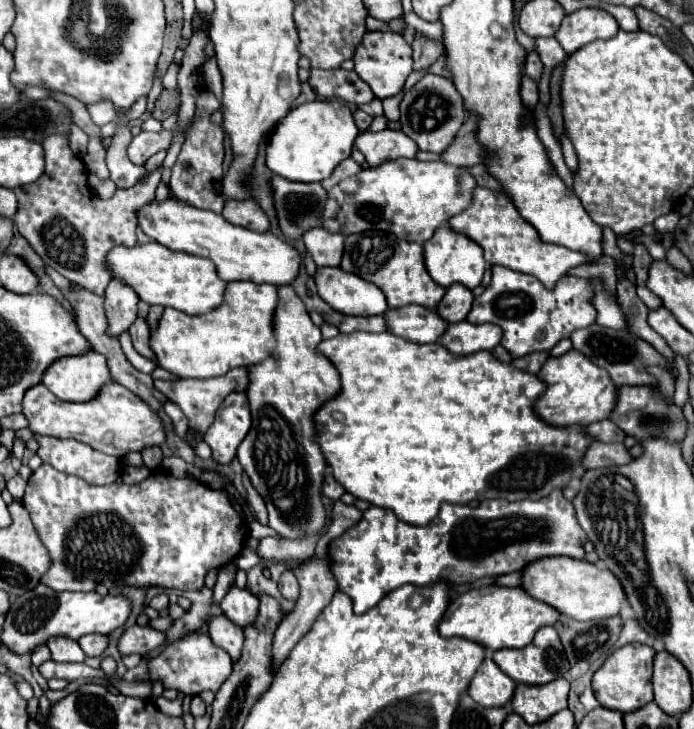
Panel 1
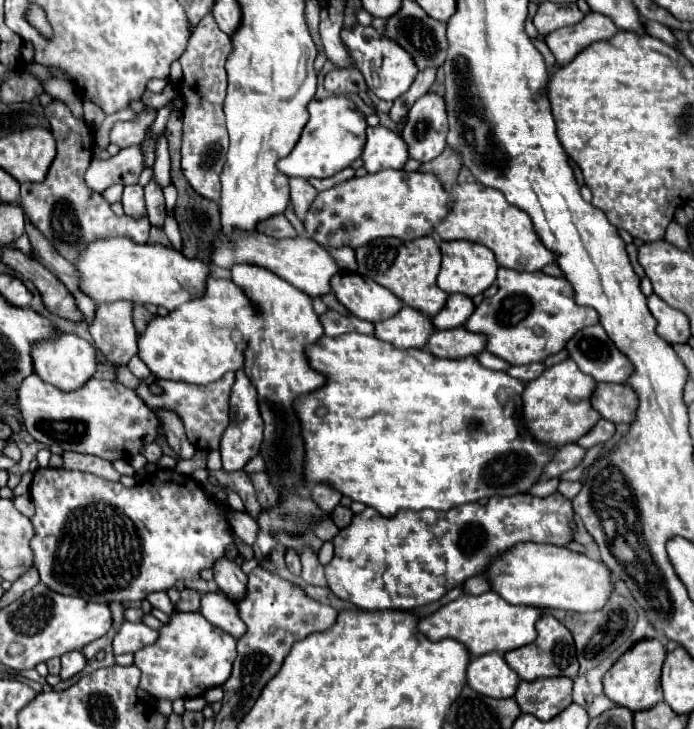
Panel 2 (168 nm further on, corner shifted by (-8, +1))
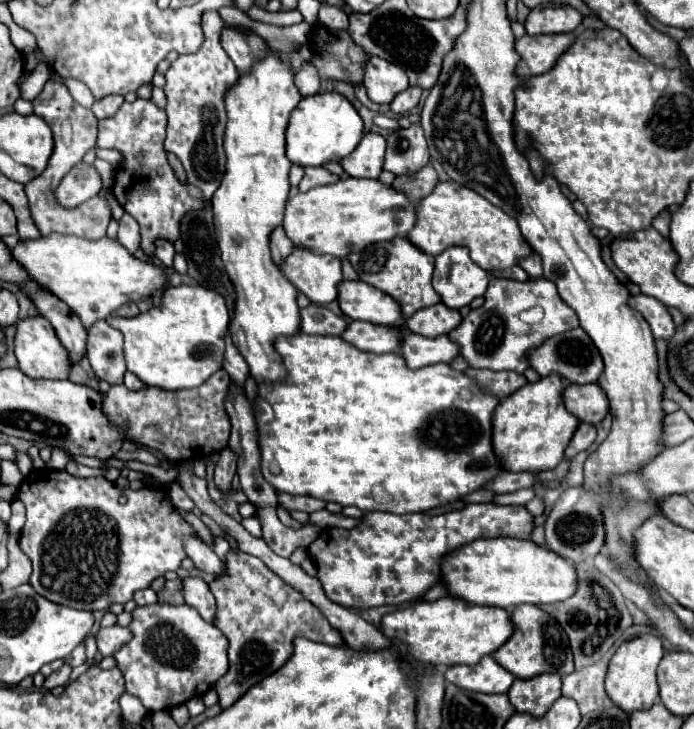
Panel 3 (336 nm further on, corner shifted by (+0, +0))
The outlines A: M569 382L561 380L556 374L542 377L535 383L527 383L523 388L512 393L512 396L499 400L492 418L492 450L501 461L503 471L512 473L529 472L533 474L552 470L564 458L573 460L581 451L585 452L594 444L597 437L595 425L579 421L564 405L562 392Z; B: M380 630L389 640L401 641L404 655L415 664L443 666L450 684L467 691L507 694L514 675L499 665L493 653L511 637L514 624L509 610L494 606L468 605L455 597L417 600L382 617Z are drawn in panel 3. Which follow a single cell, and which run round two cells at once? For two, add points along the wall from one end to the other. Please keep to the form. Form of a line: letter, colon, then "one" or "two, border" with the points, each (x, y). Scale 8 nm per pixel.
A: two, border (580, 421), (564, 449), (565, 457)
B: two, border (492, 654), (485, 654), (475, 664), (453, 664), (445, 668)

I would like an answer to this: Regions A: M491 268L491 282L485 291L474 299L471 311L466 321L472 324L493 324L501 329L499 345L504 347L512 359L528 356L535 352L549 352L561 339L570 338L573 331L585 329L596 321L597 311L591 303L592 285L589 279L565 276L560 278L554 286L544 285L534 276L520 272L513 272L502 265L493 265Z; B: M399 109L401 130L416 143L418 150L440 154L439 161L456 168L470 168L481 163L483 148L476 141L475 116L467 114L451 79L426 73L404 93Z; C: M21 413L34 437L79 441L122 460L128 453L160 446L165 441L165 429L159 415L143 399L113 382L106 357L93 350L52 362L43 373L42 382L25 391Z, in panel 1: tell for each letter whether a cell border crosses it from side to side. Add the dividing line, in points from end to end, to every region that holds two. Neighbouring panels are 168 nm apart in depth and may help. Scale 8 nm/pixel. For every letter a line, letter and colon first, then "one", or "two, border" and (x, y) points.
A: one
B: two, border (468, 115), (452, 140), (438, 153)
C: two, border (112, 382), (107, 381), (95, 395), (88, 400), (82, 401), (62, 400), (41, 383)

